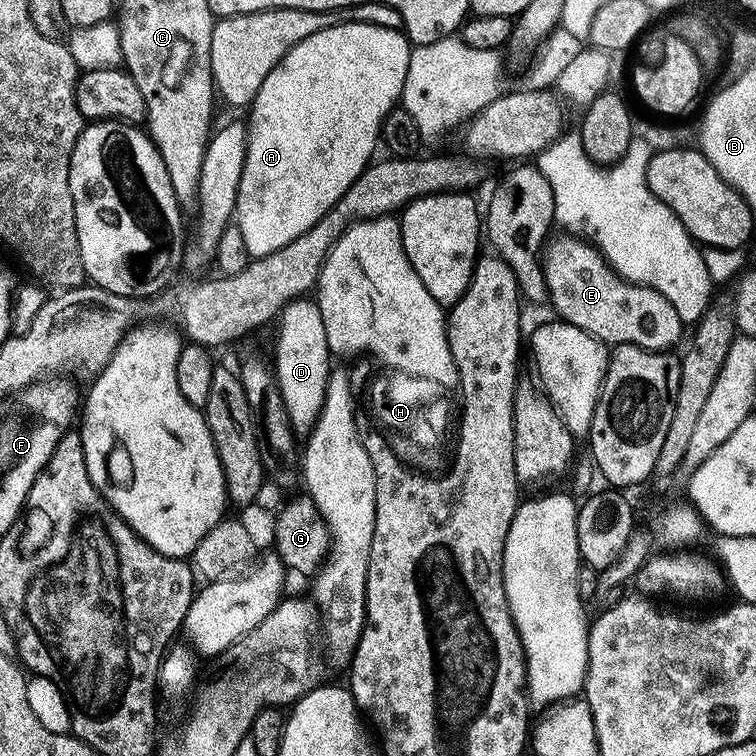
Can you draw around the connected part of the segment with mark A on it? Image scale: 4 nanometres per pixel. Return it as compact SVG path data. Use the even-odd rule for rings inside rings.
M335 24L326 30L318 30L318 34L310 34L310 38L302 38L288 51L288 55L274 66L274 70L262 82L262 86L256 94L255 106L249 107L248 120L246 119L246 137L244 165L242 176L236 194L236 211L234 213L235 227L242 230L242 238L246 241L246 250L249 257L265 256L282 246L286 242L294 242L298 234L306 234L314 222L318 222L333 208L346 194L346 190L352 183L364 173L370 161L373 159L372 151L376 148L376 142L381 139L381 124L388 112L397 107L403 94L403 83L406 82L407 67L410 63L412 48L410 41L403 31L395 32L382 26L370 26L369 24Z

